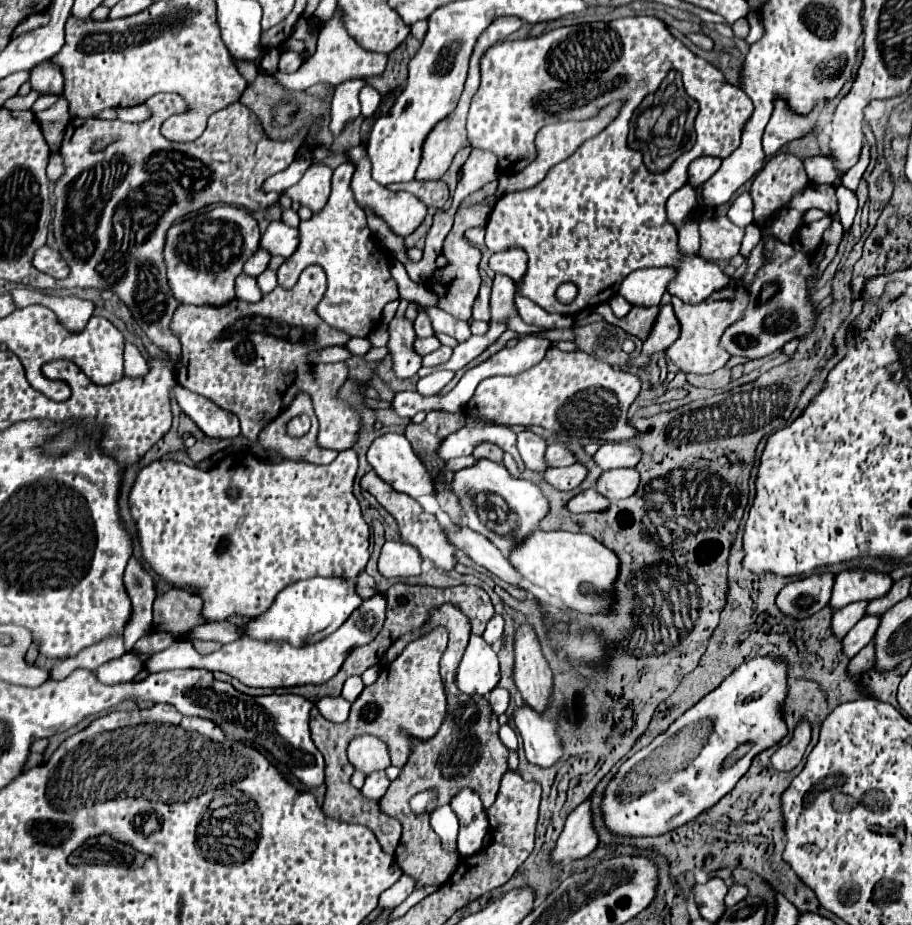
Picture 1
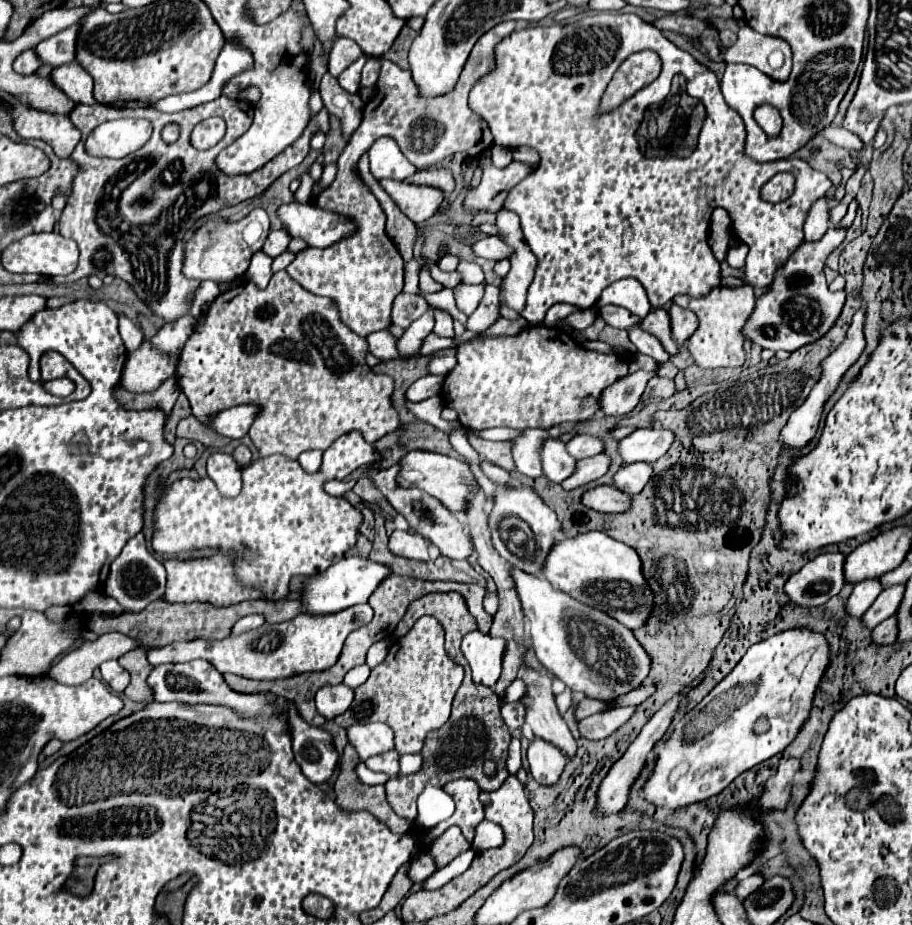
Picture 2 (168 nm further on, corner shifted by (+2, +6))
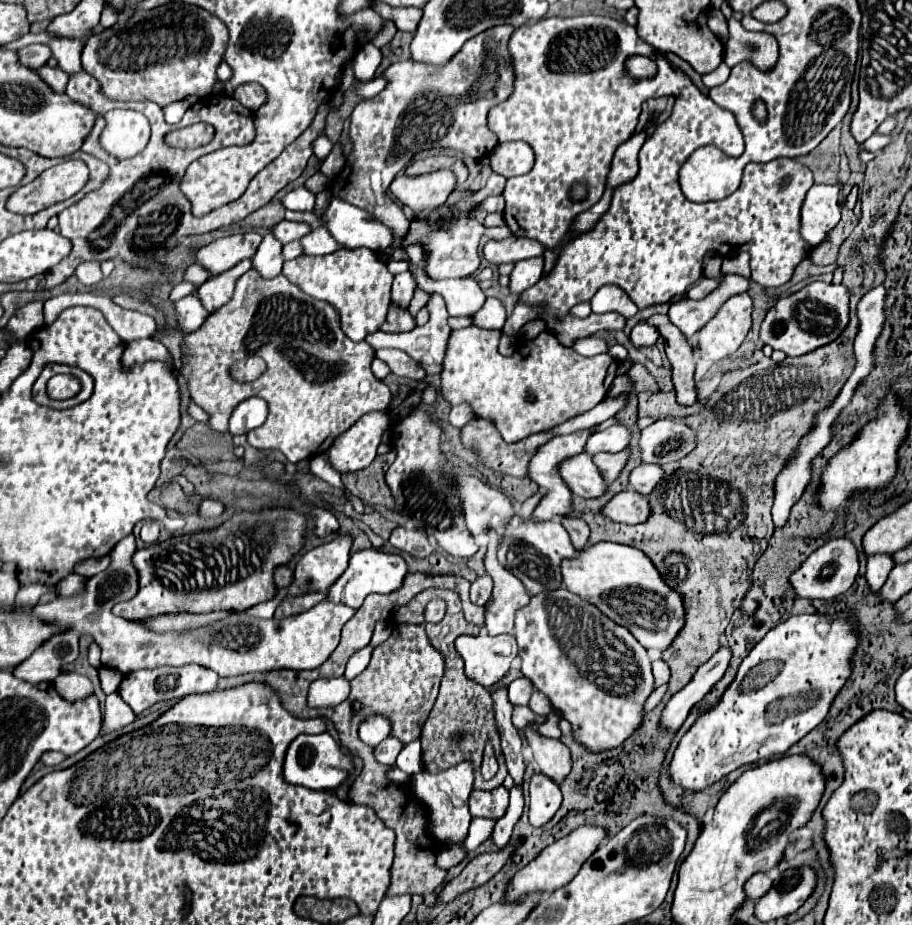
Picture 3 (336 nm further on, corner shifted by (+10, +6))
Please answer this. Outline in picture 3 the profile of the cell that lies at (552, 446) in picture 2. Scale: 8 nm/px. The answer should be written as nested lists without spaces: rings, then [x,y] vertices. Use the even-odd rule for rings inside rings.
[[[580,454],[560,464],[560,476],[576,496],[600,498],[608,492],[608,482],[602,478],[592,456]]]

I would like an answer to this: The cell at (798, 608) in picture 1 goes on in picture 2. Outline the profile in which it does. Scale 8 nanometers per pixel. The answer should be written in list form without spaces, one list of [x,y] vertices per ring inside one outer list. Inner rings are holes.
[[[840,552],[820,554],[788,578],[784,592],[794,604],[804,608],[826,604],[844,586],[842,566],[844,556]]]

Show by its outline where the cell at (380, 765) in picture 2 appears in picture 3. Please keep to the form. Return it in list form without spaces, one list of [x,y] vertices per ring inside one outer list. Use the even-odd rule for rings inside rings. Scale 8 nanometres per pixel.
[[[388,736],[386,740],[382,740],[380,746],[376,746],[374,756],[380,764],[394,764],[396,756],[400,754],[400,750],[404,748],[404,744],[400,740],[396,740],[394,736]]]

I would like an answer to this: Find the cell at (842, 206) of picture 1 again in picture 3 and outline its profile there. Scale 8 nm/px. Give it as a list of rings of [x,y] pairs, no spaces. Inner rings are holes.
[[[812,282],[800,292],[778,300],[778,304],[768,310],[760,338],[774,350],[784,350],[788,356],[802,356],[824,344],[836,340],[850,322],[850,290],[842,284]]]

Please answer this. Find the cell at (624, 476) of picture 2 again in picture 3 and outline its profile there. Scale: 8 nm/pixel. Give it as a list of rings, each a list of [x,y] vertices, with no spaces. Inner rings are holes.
[[[640,464],[638,468],[632,470],[630,474],[630,484],[628,488],[640,492],[640,494],[650,494],[662,480],[666,478],[664,468],[660,464]]]

